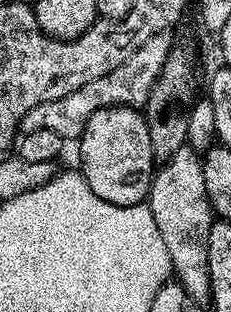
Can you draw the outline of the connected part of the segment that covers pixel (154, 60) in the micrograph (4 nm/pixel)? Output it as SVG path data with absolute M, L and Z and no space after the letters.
M163 32L155 34L155 38L151 38L151 42L143 42L143 46L139 46L139 50L135 50L135 54L131 54L131 58L123 62L123 66L115 66L111 74L103 74L103 78L95 78L95 82L87 82L87 86L79 86L79 90L63 98L55 98L55 102L43 102L43 106L27 110L27 114L21 120L20 131L27 133L31 130L55 130L55 134L59 134L66 142L77 142L80 141L91 114L99 110L118 106L144 109L169 53L169 38Z

